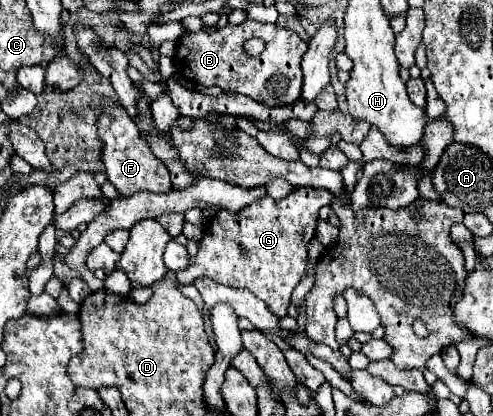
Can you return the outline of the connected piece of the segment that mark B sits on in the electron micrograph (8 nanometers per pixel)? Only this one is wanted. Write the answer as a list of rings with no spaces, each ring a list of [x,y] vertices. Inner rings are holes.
[[[247,18],[243,24],[227,24],[213,34],[207,28],[199,32],[183,32],[177,40],[177,52],[173,56],[177,76],[191,84],[219,86],[225,92],[245,94],[265,106],[285,106],[293,104],[301,96],[301,60],[307,50],[307,44],[299,38],[295,30],[281,28],[277,24],[261,24],[253,18]],[[251,36],[257,36],[265,42],[265,52],[257,58],[251,58],[243,52],[243,42]]]

